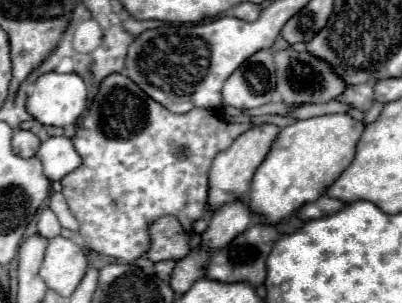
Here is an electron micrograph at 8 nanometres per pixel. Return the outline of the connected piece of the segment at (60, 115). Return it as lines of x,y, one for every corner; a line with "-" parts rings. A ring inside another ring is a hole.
44,73
34,83
26,109
42,125
64,127
76,123
86,109
86,83
76,73

